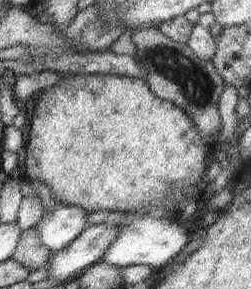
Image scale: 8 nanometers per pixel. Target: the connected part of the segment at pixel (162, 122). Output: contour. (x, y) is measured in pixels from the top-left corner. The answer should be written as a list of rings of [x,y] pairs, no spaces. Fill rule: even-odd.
[[[64,73],[63,77],[55,83],[55,85],[49,86],[48,88],[44,88],[39,93],[39,99],[37,99],[37,104],[34,107],[33,116],[31,117],[31,123],[29,123],[29,141],[27,141],[27,147],[25,147],[25,179],[41,181],[47,187],[49,187],[53,199],[55,199],[56,203],[65,204],[65,205],[76,205],[84,210],[87,210],[89,213],[99,210],[107,210],[107,211],[133,211],[135,209],[141,209],[141,207],[147,207],[147,205],[153,205],[153,203],[166,203],[168,206],[173,207],[179,201],[177,201],[177,197],[181,197],[182,200],[188,196],[185,191],[189,190],[191,187],[194,187],[200,180],[201,175],[206,172],[206,168],[208,166],[205,161],[207,157],[207,152],[211,151],[213,148],[209,147],[209,144],[206,143],[201,132],[197,130],[195,127],[194,121],[183,111],[179,106],[173,104],[172,101],[167,101],[157,97],[155,93],[150,89],[148,83],[143,78],[132,78],[125,77],[113,74],[103,74],[103,73]]]

